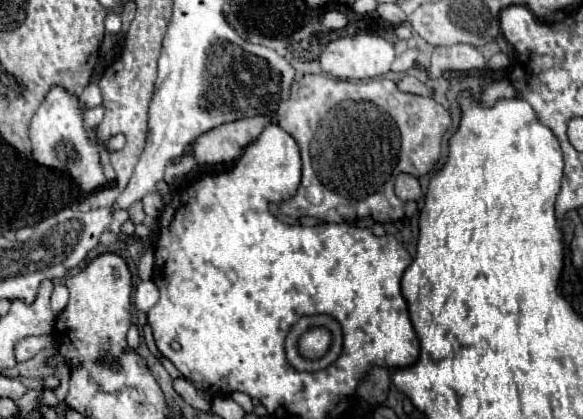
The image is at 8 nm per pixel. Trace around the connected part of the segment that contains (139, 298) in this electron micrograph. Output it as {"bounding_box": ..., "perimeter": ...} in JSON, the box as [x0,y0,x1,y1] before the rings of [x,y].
{"bounding_box":[134,282,158,312],"perimeter":[[[138,282],[136,292],[134,292],[134,306],[136,310],[146,312],[150,306],[154,306],[158,300],[158,288],[154,282]]]}

